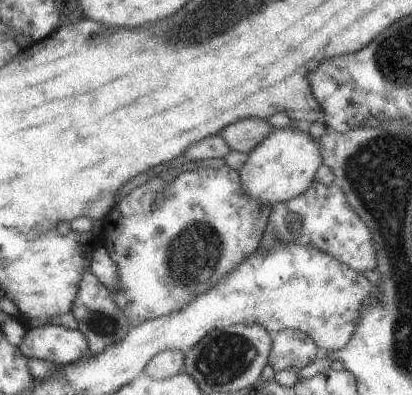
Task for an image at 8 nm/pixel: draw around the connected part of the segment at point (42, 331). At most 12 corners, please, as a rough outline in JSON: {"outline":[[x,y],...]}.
{"outline":[[28,328],[18,346],[26,357],[68,365],[89,354],[77,329]]}

